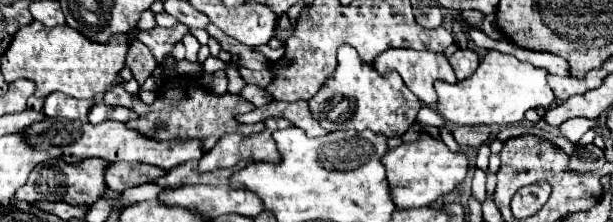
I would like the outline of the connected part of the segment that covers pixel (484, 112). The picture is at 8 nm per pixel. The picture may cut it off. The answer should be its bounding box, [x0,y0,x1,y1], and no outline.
[435,51,555,127]

